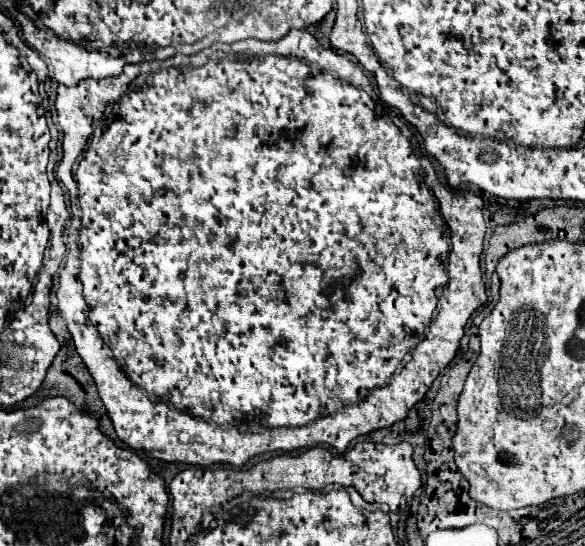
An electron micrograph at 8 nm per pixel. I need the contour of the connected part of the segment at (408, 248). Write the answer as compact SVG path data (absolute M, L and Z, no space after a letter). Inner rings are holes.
M291 29L291 31L289 31L289 33L287 33L287 35L285 35L285 37L283 37L283 39L281 39L281 41L275 41L275 43L267 43L267 53L271 53L271 55L263 55L263 53L253 53L253 51L254 51L254 43L258 43L258 40L256 40L256 39L253 39L253 38L249 38L249 39L246 39L246 40L242 40L242 41L237 41L237 43L233 43L233 45L227 45L227 43L213 43L213 45L211 45L211 47L207 47L207 49L203 49L203 51L199 51L199 53L195 53L195 55L193 55L193 63L189 63L189 67L167 67L167 69L161 69L161 71L155 71L155 73L153 73L153 61L147 61L147 63L139 63L139 65L127 65L127 67L125 67L125 71L123 71L123 73L121 73L121 75L119 75L119 77L105 77L105 79L99 79L99 81L95 81L95 79L83 79L83 81L81 81L81 83L79 83L79 85L77 85L77 87L65 87L65 85L59 85L59 89L57 89L57 103L55 103L55 107L57 107L57 121L59 121L59 125L61 125L61 129L63 129L63 159L61 159L61 161L59 161L59 167L57 167L57 179L59 179L59 181L63 181L63 185L65 185L65 187L67 187L67 191L69 191L69 195L71 195L71 199L77 199L77 187L79 187L79 205L81 205L81 211L83 211L83 215L81 215L81 223L83 223L83 225L81 225L81 231L79 231L79 241L81 241L81 273L79 273L79 259L77 259L77 257L75 257L75 253L71 253L71 255L69 255L69 259L67 259L67 263L65 263L65 267L63 267L63 271L61 271L61 273L59 273L59 283L57 283L57 291L55 291L55 295L57 295L57 309L59 309L59 313L61 313L61 315L63 315L63 317L65 317L65 319L67 319L67 329L69 329L69 333L71 333L71 337L73 337L73 343L75 343L75 349L77 349L77 353L79 353L79 357L81 357L81 359L83 359L83 363L85 363L85 365L87 365L87 369L89 369L89 371L91 371L91 375L93 375L93 379L95 379L95 383L97 383L97 389L99 389L99 395L101 395L101 399L103 399L103 403L105 403L105 407L107 407L107 413L109 413L109 417L111 417L111 421L113 421L113 427L115 427L115 433L117 433L117 437L119 437L119 439L121 439L121 441L125 441L125 443L127 443L127 445L129 445L129 447L131 447L131 449L135 449L135 451L143 451L143 453L145 453L145 455L149 455L149 457L155 457L155 459L161 459L161 461L169 461L169 463L187 463L187 465L201 465L201 467L207 467L207 465L213 465L213 463L229 463L229 465L235 465L235 467L241 467L241 465L245 465L245 463L247 463L247 461L249 461L249 459L251 459L251 457L253 457L253 455L260 455L260 454L265 454L265 453L273 453L273 451L295 451L295 450L298 450L298 449L301 449L301 447L313 447L313 445L321 445L321 443L325 443L325 445L331 445L331 447L335 447L335 449L337 449L337 451L345 451L345 449L347 449L347 445L349 445L349 443L351 443L351 441L353 441L353 439L355 439L355 437L359 437L359 435L369 435L369 433L371 433L371 431L375 431L375 429L381 429L381 427L391 427L391 425L393 425L393 423L397 423L397 421L401 421L401 419L403 419L403 417L405 417L405 415L407 415L407 411L409 411L409 409L411 409L411 407L413 407L413 405L415 405L415 403L417 403L417 401L421 401L421 399L423 399L423 397L425 397L425 393L427 393L427 391L429 391L429 387L431 387L431 385L433 385L433 381L435 381L435 379L437 379L437 375L439 375L439 373L441 373L441 369L445 369L445 367L447 367L447 365L449 365L449 363L451 363L451 359L453 359L453 357L455 357L455 353L457 353L457 347L459 347L459 341L461 341L461 337L463 337L463 327L465 327L465 323L467 323L467 319L469 319L469 317L471 317L471 313L473 313L473 311L475 311L475 309L479 309L479 307L481 307L481 305L483 305L483 303L485 303L485 301L487 301L487 291L485 291L485 283L483 283L483 277L481 277L481 269L479 269L479 261L481 261L481 253L483 253L483 237L485 237L485 219L483 219L483 199L481 199L481 197L477 197L477 195L473 195L473 193L461 193L461 191L451 191L451 189L449 189L449 187L445 187L445 185L443 185L443 183L441 183L441 181L439 181L439 177L437 177L437 175L435 175L435 171L433 171L433 165L431 165L431 163L427 163L427 161L425 161L425 159L423 159L423 171L425 171L425 181L423 181L423 171L421 171L421 161L419 161L419 157L417 157L417 155L415 155L415 153L413 153L413 149L411 149L411 143L409 143L409 139L407 139L407 137L403 137L403 135L401 135L401 131L399 131L399 129L397 129L397 127L395 127L395 125L393 125L393 121L391 121L391 119L389 119L389 117L387 117L387 115L385 115L385 113L383 113L383 111L379 111L379 109L377 109L377 105L375 105L375 103L373 103L373 99L371 99L371 97L369 97L369 95L367 95L367 91L369 91L369 93L373 93L373 83L371 83L371 81L369 81L369 79L367 79L367 75L365 75L365 73L363 73L363 71L361 71L361 69L359 69L359 67L357 67L357 65L355 65L355 63L353 63L353 61L349 61L349 59L347 59L347 57L345 57L345 55L341 55L341 53L337 53L337 51L333 51L333 49L323 49L323 47L321 47L321 45L319 45L319 43L317 43L317 39L315 39L315 37L313 37L313 35L311 35L311 33L307 33L307 31L305 31L305 29ZM301 59L303 59L303 61L307 61L307 63L309 63L309 65L317 65L317 67L321 67L321 69L325 69L325 71L317 71L317 69L311 69L311 67L309 67L309 65L307 65L307 63L303 63L303 61L301 61ZM117 93L125 93L125 95L123 95L123 97L121 97L121 99L119 99L119 101L117 101L117 103L111 103L111 101L113 101L113 99L115 99L115 95L117 95ZM83 149L85 149L85 153L83 153L83 159L81 159L81 163L79 163L79 167L77 167L77 171L75 171L75 179L73 179L73 175L71 175L71 167L73 167L73 163L75 163L75 161L77 161L77 157L79 157L79 153L81 153L81 151L83 151ZM425 183L427 183L427 185L431 185L431 191L433 191L433 195L435 195L435 197L437 197L437 201L439 201L439 211L441 211L441 213L439 213L439 211L437 211L437 203L435 203L435 199L433 199L433 195L431 195L431 191L429 191L429 187L427 187L427 185L425 185ZM441 215L443 215L443 217L445 217L445 221L447 221L447 227L449 227L449 231L451 231L451 243L453 243L453 245L451 245L451 251L450 251L450 253L449 253L449 233L447 233L447 231L445 231L445 223L443 223L443 219L441 219ZM359 235L361 235L361 239L365 239L365 249L367 249L367 253L363 253L363 255L361 255L361 249L359 249ZM445 255L449 255L449 256L448 256L448 259L447 259L447 264L446 264L446 270L447 270L447 274L446 274L446 271L445 271L445 265L443 265L443 261L441 261L441 257L445 257ZM445 285L447 285L447 297L445 297L445 299L441 299L441 295L443 295L443 289L445 289ZM409 351L413 351L413 359L411 359L411 363L407 363L407 365L405 365L405 367L403 367L403 371L401 371L401 373L395 373L395 375L393 375L393 374L394 374L394 372L395 372L395 369L397 369L397 367L399 367L399 363L401 363L401 359L403 359L403 357L405 357L405 355L407 355L407 353L409 353ZM165 403L169 403L169 407L175 407L175 409L179 409L179 411L185 411L185 413L189 413L189 415L195 415L195 417L201 417L201 419L207 419L207 421L193 421L193 419L187 419L187 417L185 417L185 419L183 419L183 415L181 415L181 413L177 413L177 411L173 411L173 409L169 409L169 407L167 407L167 405L165 405Z

